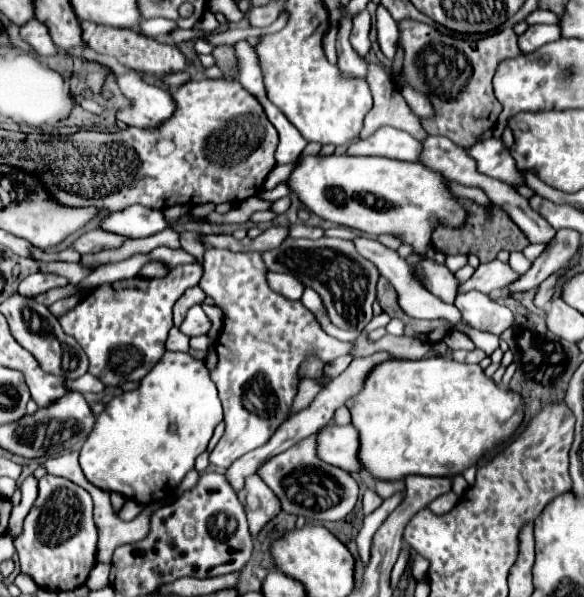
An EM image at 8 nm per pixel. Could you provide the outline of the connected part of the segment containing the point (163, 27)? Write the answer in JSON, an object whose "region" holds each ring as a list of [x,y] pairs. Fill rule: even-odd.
{"region":[[[157,18],[157,20],[143,20],[139,24],[139,32],[145,34],[145,36],[169,36],[173,30],[177,30],[179,26],[175,22],[169,22],[169,20],[163,20],[163,18]]]}

